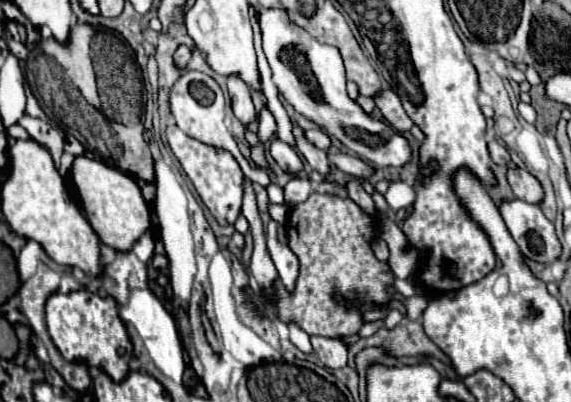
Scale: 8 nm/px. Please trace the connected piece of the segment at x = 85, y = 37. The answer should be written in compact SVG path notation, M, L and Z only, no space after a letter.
M75 24L71 28L71 42L67 46L59 46L55 40L43 42L41 48L47 48L47 56L51 56L57 64L63 66L71 82L79 88L83 98L95 106L101 108L99 104L99 94L97 94L97 82L95 82L95 72L91 64L91 40L95 38L95 28L89 24Z

